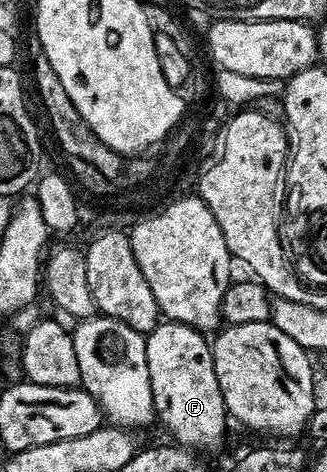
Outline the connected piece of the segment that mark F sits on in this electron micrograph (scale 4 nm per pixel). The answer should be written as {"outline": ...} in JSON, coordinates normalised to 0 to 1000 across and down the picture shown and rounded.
{"outline":[[[492,680],[446,712],[446,773],[459,773],[477,888],[538,928],[529,932],[612,960],[679,945],[691,873],[639,720],[566,684]]]}

